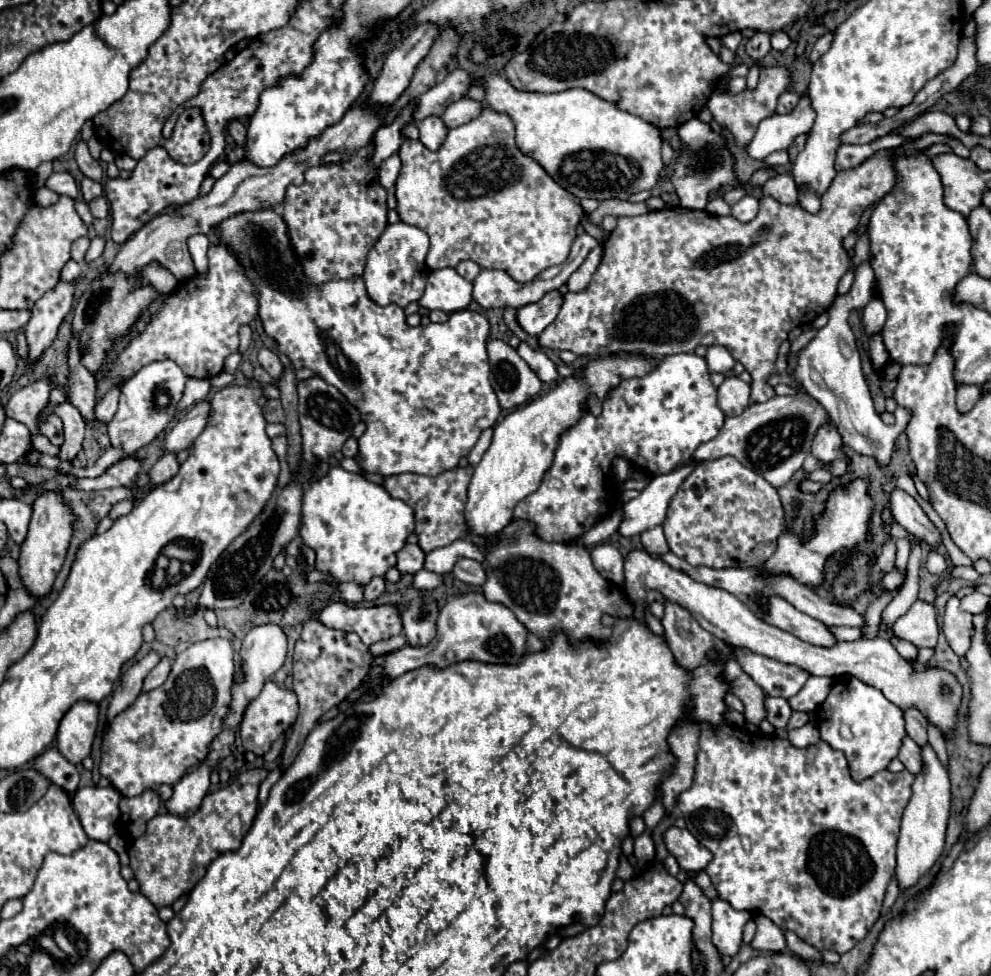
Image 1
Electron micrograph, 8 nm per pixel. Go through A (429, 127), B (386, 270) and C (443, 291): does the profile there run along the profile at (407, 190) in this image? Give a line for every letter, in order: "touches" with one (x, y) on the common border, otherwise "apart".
A: touches (429, 148)
B: touches (428, 240)
C: touches (442, 268)

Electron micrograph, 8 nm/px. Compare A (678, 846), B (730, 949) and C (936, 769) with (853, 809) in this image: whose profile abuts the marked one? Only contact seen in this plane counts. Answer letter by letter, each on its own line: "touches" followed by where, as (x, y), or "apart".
A: touches (703, 846)
B: touches (735, 908)
C: touches (900, 826)

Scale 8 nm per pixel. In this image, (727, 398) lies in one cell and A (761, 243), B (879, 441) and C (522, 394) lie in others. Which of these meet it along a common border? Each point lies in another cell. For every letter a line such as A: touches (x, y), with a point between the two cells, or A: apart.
A: touches (750, 392)
B: apart
C: apart

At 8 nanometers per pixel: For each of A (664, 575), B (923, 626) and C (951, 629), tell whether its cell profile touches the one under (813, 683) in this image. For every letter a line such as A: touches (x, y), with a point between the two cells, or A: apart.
A: touches (824, 676)
B: apart
C: apart

